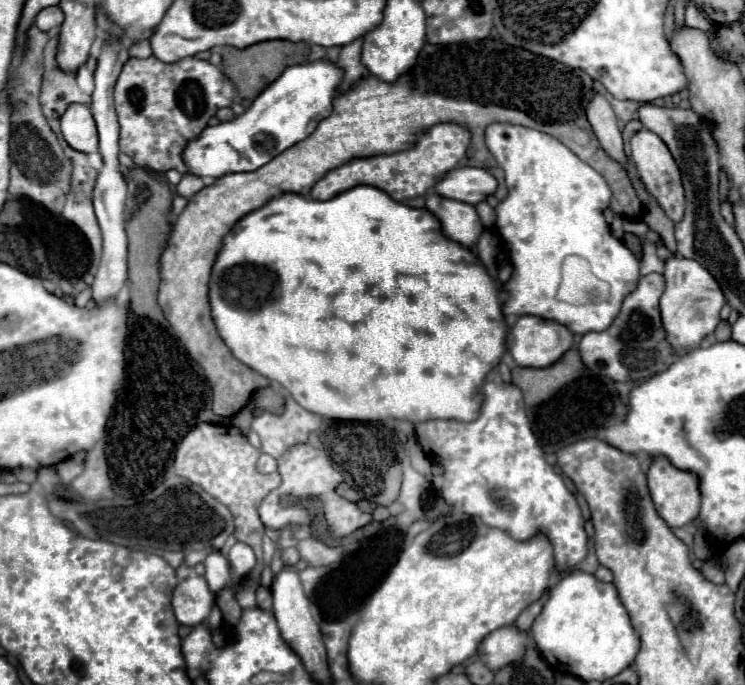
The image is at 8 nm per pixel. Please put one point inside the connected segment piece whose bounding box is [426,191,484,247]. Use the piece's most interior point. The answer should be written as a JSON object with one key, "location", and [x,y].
{"location":[461,223]}

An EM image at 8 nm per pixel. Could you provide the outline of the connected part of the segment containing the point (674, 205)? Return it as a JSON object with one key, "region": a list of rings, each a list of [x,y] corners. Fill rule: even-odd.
{"region":[[[642,129],[632,137],[630,147],[632,147],[632,161],[636,165],[636,171],[642,179],[642,183],[646,185],[648,193],[658,201],[658,205],[664,209],[666,217],[670,217],[672,221],[680,221],[684,217],[684,207],[686,207],[684,187],[682,187],[682,179],[680,179],[680,169],[672,157],[672,153],[668,151],[666,143],[656,133]]]}

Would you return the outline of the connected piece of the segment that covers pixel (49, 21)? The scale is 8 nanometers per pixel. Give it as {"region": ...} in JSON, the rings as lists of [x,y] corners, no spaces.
{"region":[[[46,7],[36,15],[34,25],[40,27],[40,31],[50,31],[54,27],[60,27],[62,21],[64,21],[64,13],[60,11],[60,7]]]}

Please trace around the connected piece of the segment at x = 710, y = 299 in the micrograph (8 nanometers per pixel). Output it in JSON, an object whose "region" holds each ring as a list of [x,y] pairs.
{"region":[[[672,257],[666,261],[664,269],[666,277],[666,291],[660,299],[660,311],[662,311],[662,323],[668,333],[668,341],[678,351],[690,351],[700,345],[700,341],[714,333],[718,321],[720,321],[720,309],[724,305],[724,293],[720,291],[720,285],[700,263],[694,259],[684,257]]]}

